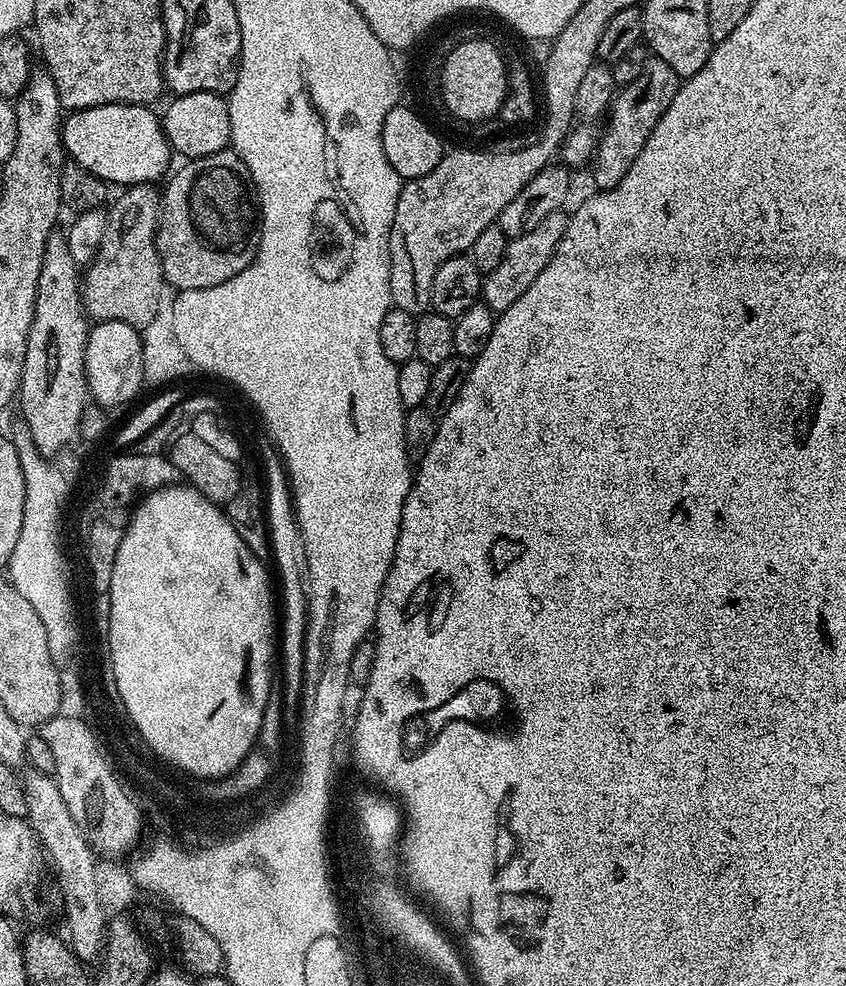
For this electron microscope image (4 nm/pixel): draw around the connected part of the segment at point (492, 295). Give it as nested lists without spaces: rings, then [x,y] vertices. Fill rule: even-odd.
[[[563,211],[551,212],[546,214],[546,218],[542,218],[542,222],[538,222],[538,226],[534,226],[534,230],[530,230],[530,234],[509,239],[502,262],[498,262],[496,269],[487,273],[482,280],[482,300],[493,313],[505,312],[510,306],[514,306],[514,302],[518,302],[518,298],[522,298],[522,294],[526,294],[530,282],[534,282],[534,278],[542,274],[557,246],[562,242],[567,225],[568,216]]]

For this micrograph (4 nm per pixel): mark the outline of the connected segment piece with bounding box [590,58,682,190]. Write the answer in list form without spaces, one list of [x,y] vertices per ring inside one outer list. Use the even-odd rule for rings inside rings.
[[[655,58],[645,59],[642,66],[642,74],[634,78],[634,82],[623,85],[617,91],[607,113],[606,121],[608,125],[604,128],[604,133],[599,133],[595,155],[590,161],[592,168],[592,180],[597,185],[597,189],[613,188],[626,178],[630,166],[634,166],[634,158],[642,154],[642,146],[646,146],[646,138],[658,126],[658,118],[666,114],[670,102],[674,102],[674,94],[678,94],[682,80],[676,75],[666,62]]]

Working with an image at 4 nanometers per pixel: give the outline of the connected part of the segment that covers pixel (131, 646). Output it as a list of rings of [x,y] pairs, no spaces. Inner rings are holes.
[[[165,486],[160,487],[155,492],[149,492],[136,504],[125,530],[125,536],[122,538],[121,545],[118,546],[117,557],[114,558],[113,576],[110,578],[110,618],[109,618],[109,654],[110,662],[113,666],[114,680],[117,683],[118,694],[121,695],[122,706],[125,708],[128,723],[135,729],[137,735],[141,739],[151,738],[152,744],[158,745],[160,752],[164,752],[168,756],[168,760],[176,760],[183,762],[184,768],[192,768],[194,770],[210,771],[226,770],[232,768],[235,760],[240,760],[240,756],[251,752],[253,745],[253,737],[256,736],[256,730],[260,725],[260,708],[267,708],[268,697],[271,694],[271,686],[274,683],[272,677],[272,655],[278,652],[278,616],[272,613],[272,588],[268,585],[268,572],[263,563],[247,549],[245,542],[239,537],[234,524],[231,523],[229,517],[222,511],[221,505],[213,504],[201,492],[197,492],[191,486]]]

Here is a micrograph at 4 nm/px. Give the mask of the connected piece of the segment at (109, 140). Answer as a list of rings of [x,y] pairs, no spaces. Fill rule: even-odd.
[[[115,104],[102,107],[100,109],[89,109],[86,113],[73,113],[69,115],[64,121],[64,151],[69,157],[72,156],[77,160],[75,162],[81,169],[87,171],[90,175],[96,177],[98,180],[104,181],[108,186],[114,186],[114,184],[124,184],[123,186],[152,186],[157,182],[155,180],[160,180],[168,172],[168,163],[174,160],[174,153],[172,148],[168,144],[168,139],[164,133],[164,125],[162,123],[161,117],[156,116],[152,113],[153,109],[151,107],[142,104]]]

